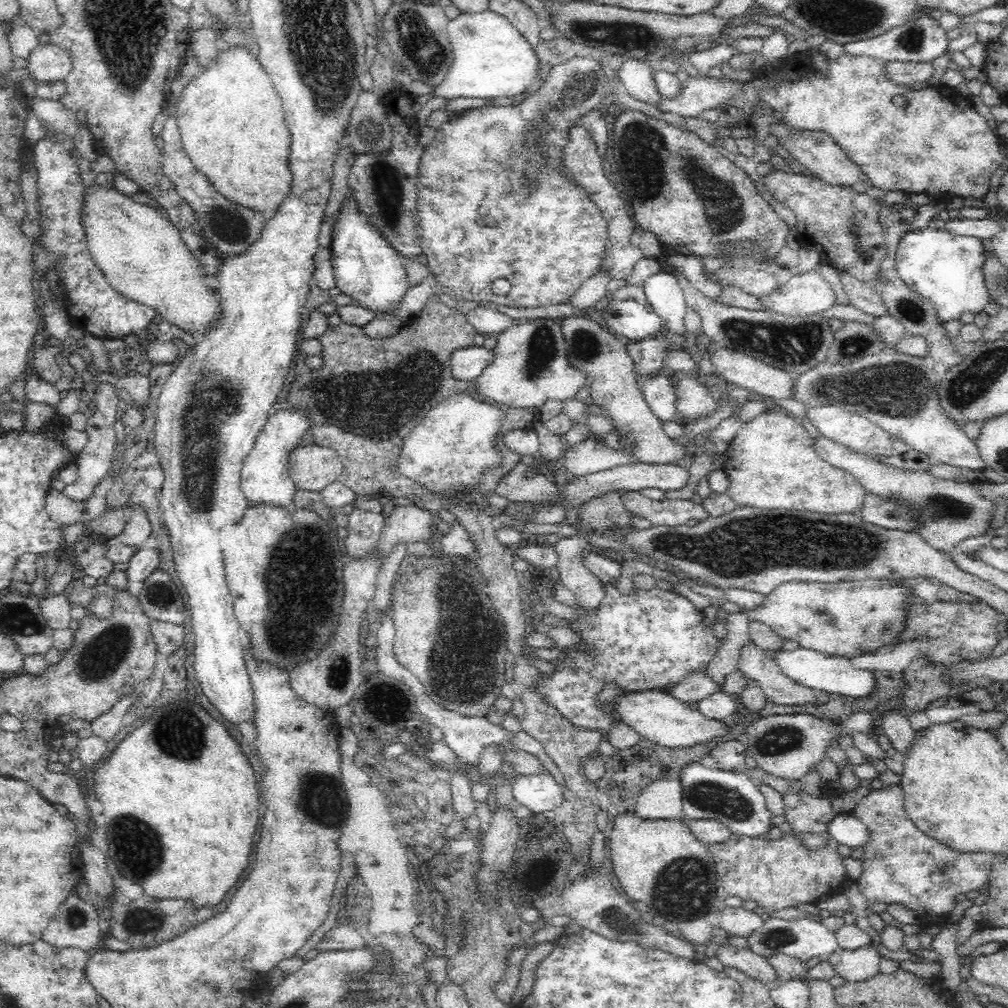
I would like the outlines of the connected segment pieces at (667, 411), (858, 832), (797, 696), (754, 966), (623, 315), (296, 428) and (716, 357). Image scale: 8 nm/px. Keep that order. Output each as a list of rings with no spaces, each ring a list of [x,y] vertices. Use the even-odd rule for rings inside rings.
[[[668,372],[650,376],[640,381],[640,389],[650,410],[662,420],[673,421],[676,414],[673,375]]]
[[[836,814],[830,822],[826,822],[828,836],[836,840],[838,845],[856,848],[869,842],[868,830],[864,824],[851,814]]]
[[[752,641],[741,648],[737,670],[756,681],[770,703],[788,707],[802,705],[802,708],[822,705],[818,692],[788,678],[775,661],[767,658],[764,651]]]
[[[726,942],[718,946],[715,956],[725,967],[737,968],[740,972],[765,984],[776,980],[776,971],[768,959],[750,951],[748,947],[736,947]]]
[[[635,299],[618,301],[612,304],[612,318],[602,321],[606,328],[612,328],[616,334],[622,334],[630,340],[644,340],[660,330],[665,322],[652,310],[640,305]]]
[[[280,410],[266,421],[241,468],[241,489],[249,505],[264,503],[292,508],[298,488],[289,475],[289,454],[300,445],[302,437],[309,434],[308,430],[308,417],[300,411]]]
[[[724,347],[712,354],[712,366],[721,379],[750,392],[778,400],[794,399],[795,376],[779,366],[770,366],[752,356]]]

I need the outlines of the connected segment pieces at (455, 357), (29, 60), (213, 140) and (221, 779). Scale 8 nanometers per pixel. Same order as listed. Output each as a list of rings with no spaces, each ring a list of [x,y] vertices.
[[[482,345],[456,348],[451,354],[451,370],[454,379],[474,381],[482,370],[492,363],[493,354]]]
[[[50,41],[39,43],[22,64],[37,81],[55,83],[72,72],[73,58],[65,48]]]
[[[246,47],[224,50],[214,66],[204,70],[194,82],[186,86],[178,100],[178,112],[174,118],[185,154],[193,162],[194,168],[210,179],[216,192],[236,205],[244,205],[263,216],[274,216],[291,191],[289,162],[292,136],[284,124],[281,97],[260,63]]]
[[[176,702],[162,706],[160,710],[154,712],[141,727],[130,733],[110,754],[103,766],[93,774],[91,790],[96,799],[102,803],[103,816],[100,823],[107,833],[108,858],[115,864],[117,874],[134,884],[142,887],[144,893],[152,900],[162,900],[162,897],[172,897],[172,899],[192,899],[196,908],[210,908],[216,905],[224,906],[228,898],[228,891],[238,882],[242,872],[249,864],[252,848],[250,844],[254,842],[256,826],[258,826],[258,788],[254,780],[254,772],[250,768],[250,763],[246,756],[240,751],[238,743],[230,737],[228,730],[220,722],[216,721],[208,712],[205,712],[196,704],[188,702]]]

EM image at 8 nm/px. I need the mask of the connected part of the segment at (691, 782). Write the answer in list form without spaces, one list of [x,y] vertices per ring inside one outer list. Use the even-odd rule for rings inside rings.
[[[696,763],[682,768],[679,781],[682,787],[684,816],[689,819],[717,820],[725,824],[732,833],[744,835],[753,840],[763,840],[774,836],[776,828],[778,828],[771,821],[774,816],[768,810],[762,791],[750,780],[746,772],[732,772],[720,768],[710,769],[701,763]]]

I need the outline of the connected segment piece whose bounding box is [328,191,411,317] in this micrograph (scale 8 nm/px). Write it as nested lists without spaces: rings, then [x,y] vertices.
[[[348,191],[341,205],[341,210],[334,216],[330,232],[330,256],[334,271],[334,284],[338,290],[352,298],[358,307],[368,309],[374,317],[392,315],[398,309],[408,288],[408,273],[404,265],[404,256],[393,250],[378,229],[368,223],[368,217],[362,215],[357,200]]]

